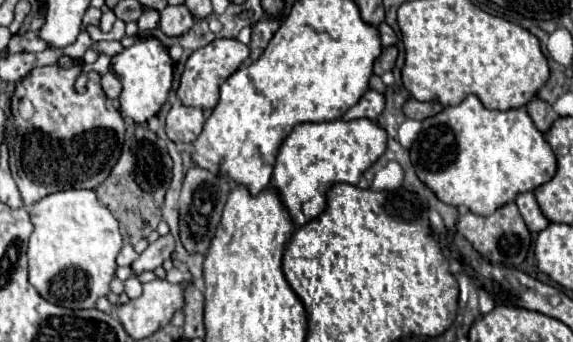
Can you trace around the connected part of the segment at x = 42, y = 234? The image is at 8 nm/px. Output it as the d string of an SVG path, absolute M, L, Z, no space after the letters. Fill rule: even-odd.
M65 189L51 193L43 199L39 199L31 207L31 223L33 223L33 233L29 237L29 249L27 249L27 259L29 259L29 283L39 291L43 299L49 303L69 307L69 309L91 309L95 307L95 301L99 297L109 295L109 283L115 275L115 257L121 251L121 233L117 219L113 213L103 207L93 189Z

